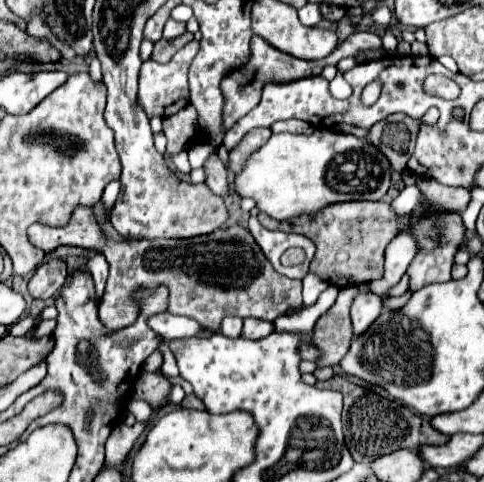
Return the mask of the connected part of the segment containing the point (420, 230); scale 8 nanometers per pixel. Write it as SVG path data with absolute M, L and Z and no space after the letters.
M432 210L432 212L422 212L418 218L412 222L412 236L418 244L418 254L408 266L408 276L410 276L410 292L420 290L428 284L434 282L448 282L450 280L450 268L454 264L454 256L464 244L464 234L466 226L462 222L462 216L458 212L444 212L444 210Z

